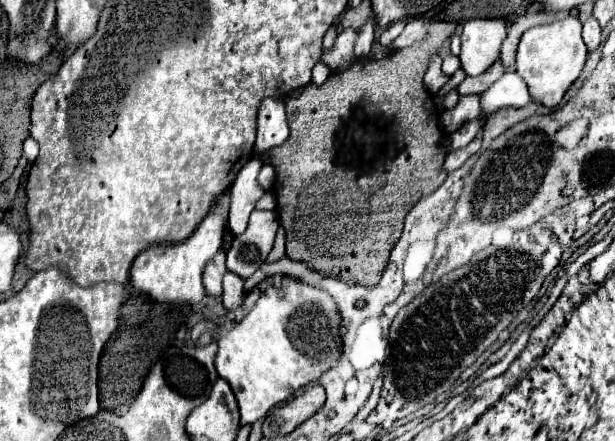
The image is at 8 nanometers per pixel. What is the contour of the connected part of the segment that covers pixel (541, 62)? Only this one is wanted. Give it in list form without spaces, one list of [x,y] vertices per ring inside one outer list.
[[[566,17],[548,25],[532,27],[522,35],[518,45],[516,71],[526,81],[530,89],[530,97],[536,103],[542,103],[546,107],[556,107],[562,101],[566,89],[580,75],[586,55],[588,49],[582,41],[582,23],[578,21],[578,17]]]

